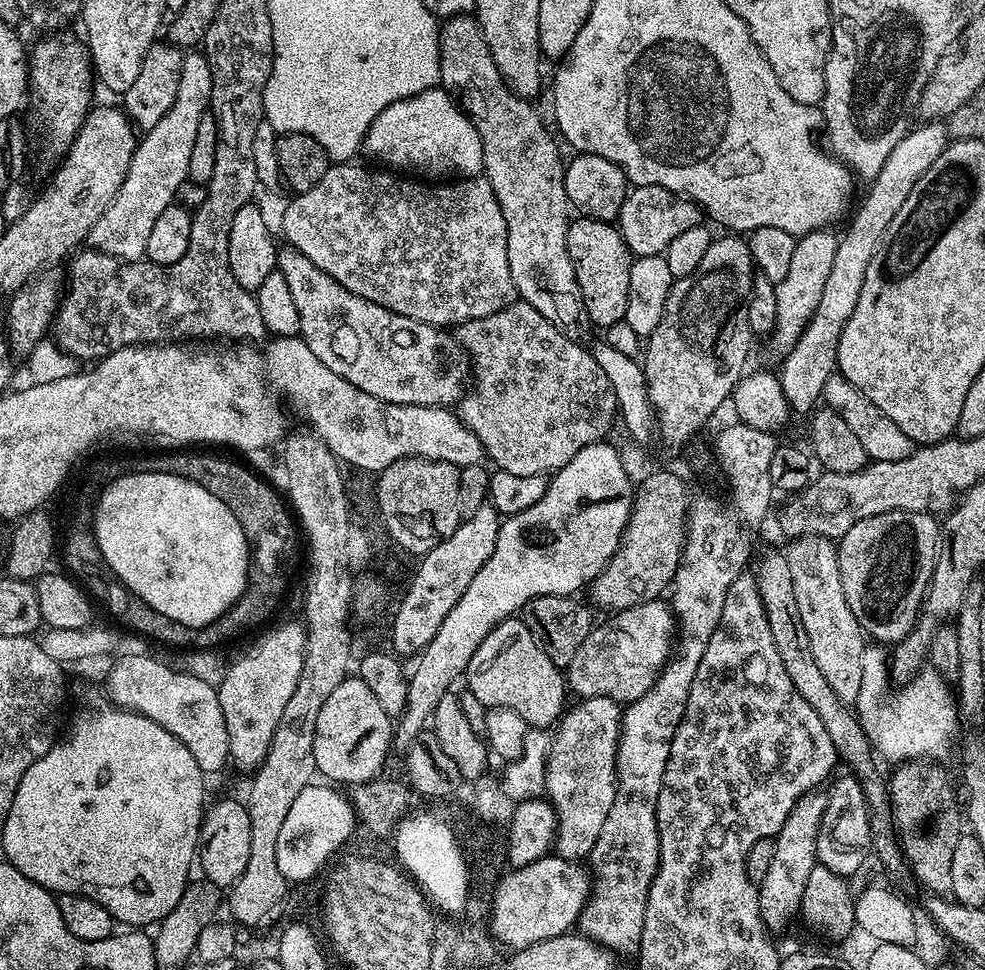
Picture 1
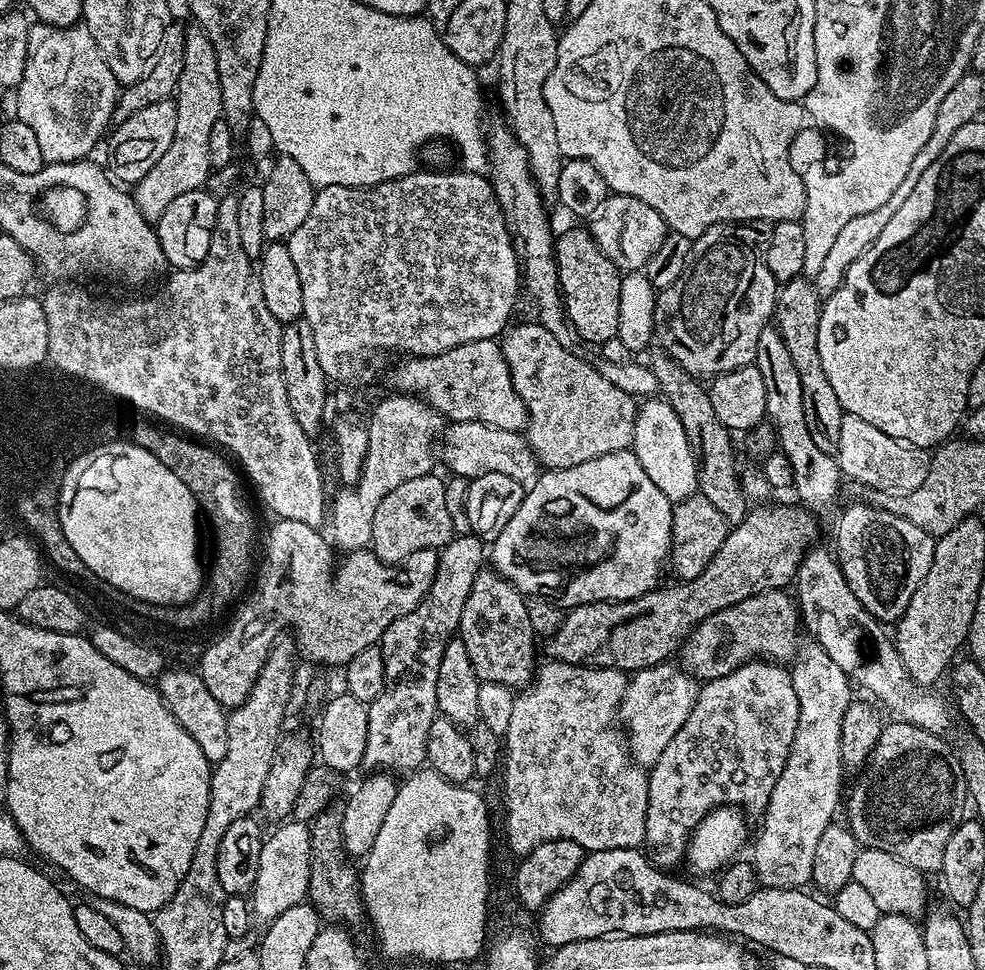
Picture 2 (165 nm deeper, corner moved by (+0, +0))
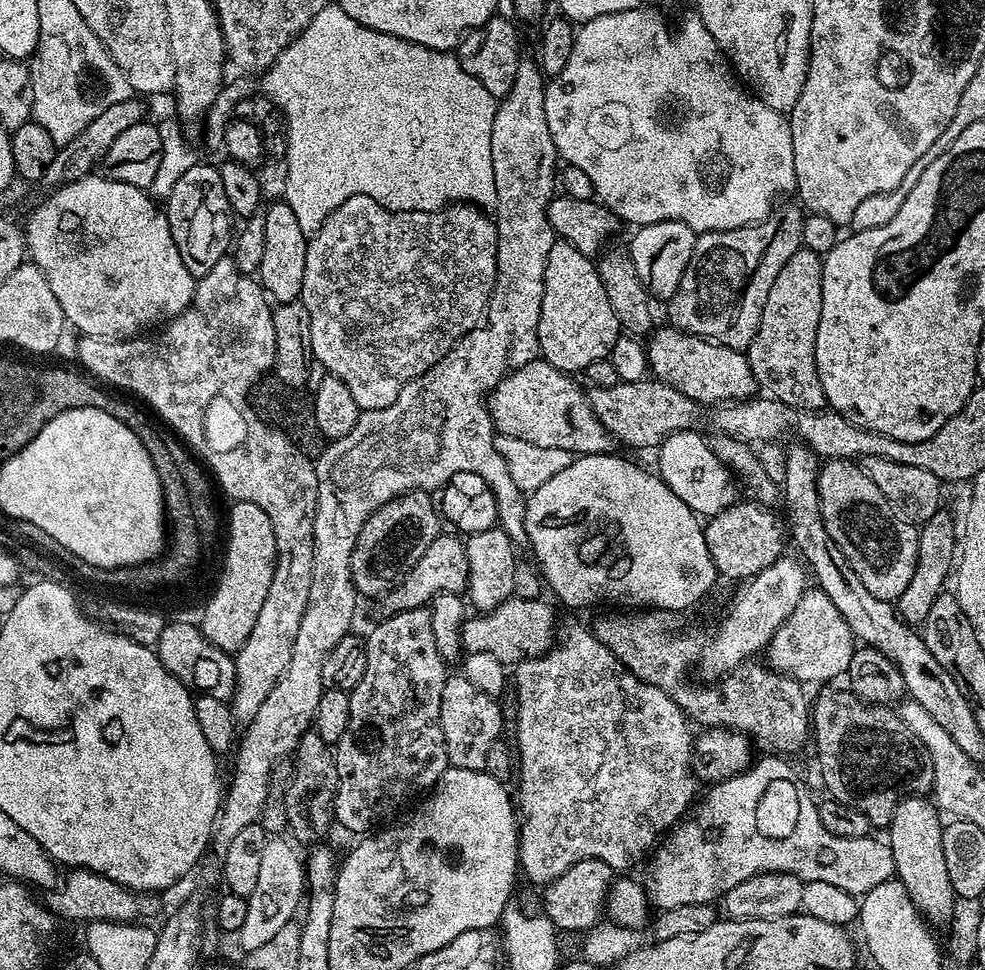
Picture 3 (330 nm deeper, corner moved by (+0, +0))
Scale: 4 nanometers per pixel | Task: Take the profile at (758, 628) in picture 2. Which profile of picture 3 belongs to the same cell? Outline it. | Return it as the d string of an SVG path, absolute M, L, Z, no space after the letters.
M812 586L802 594L798 606L772 635L766 649L768 667L784 676L793 676L805 686L827 685L835 676L843 677L850 666L854 637L846 618L838 614L838 606L826 598L821 588Z

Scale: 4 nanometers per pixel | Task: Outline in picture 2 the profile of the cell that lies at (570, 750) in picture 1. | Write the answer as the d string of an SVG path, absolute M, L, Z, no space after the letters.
M655 664L653 668L643 668L641 672L635 673L629 679L620 703L618 720L626 733L628 750L633 760L641 766L651 766L658 762L670 738L682 730L682 722L686 722L690 710L694 710L698 681L695 676L688 675L683 667L673 664Z

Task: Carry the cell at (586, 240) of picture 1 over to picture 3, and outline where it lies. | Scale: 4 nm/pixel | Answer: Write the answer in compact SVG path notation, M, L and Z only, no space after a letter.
M557 239L554 246L550 246L550 258L546 258L546 274L544 275L544 297L542 298L542 314L538 318L538 342L540 343L540 356L550 366L554 366L558 370L569 374L583 373L586 366L590 366L590 362L598 362L598 358L609 358L612 354L612 347L616 339L622 335L620 320L614 314L614 306L610 306L610 298L606 296L606 286L600 277L600 269L597 261L591 256L582 254L582 250L578 250L572 244L566 243L565 240Z

